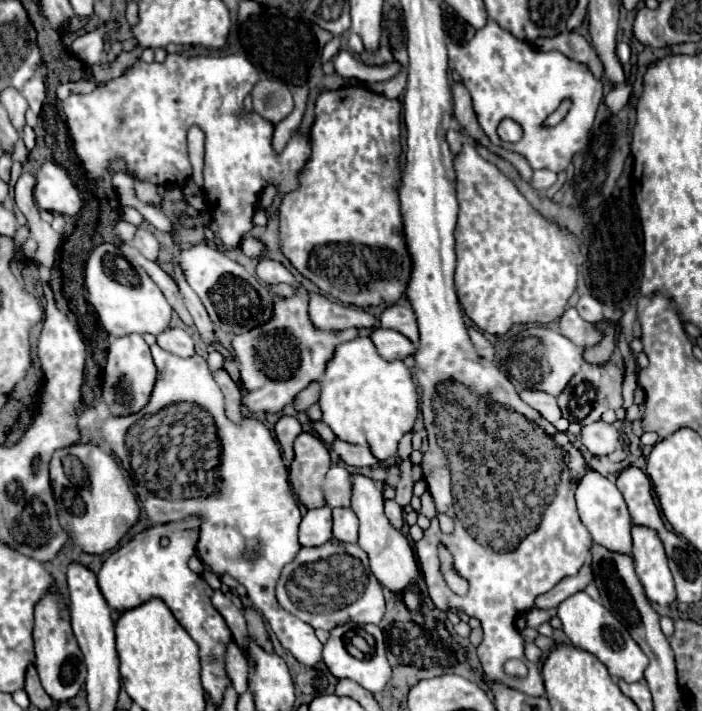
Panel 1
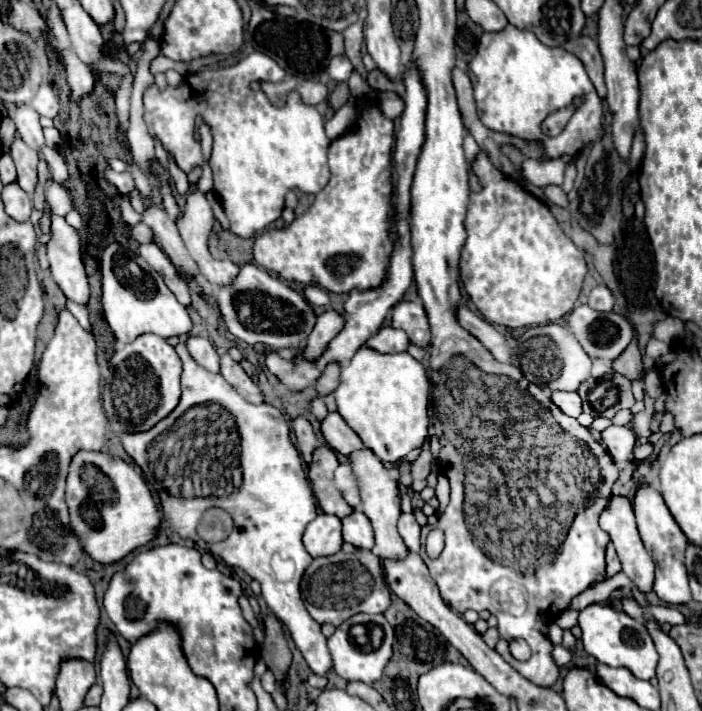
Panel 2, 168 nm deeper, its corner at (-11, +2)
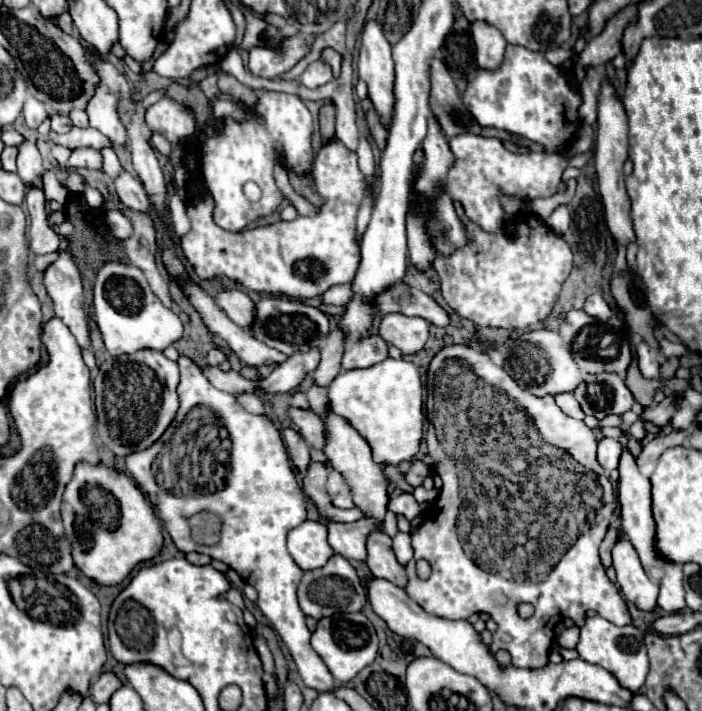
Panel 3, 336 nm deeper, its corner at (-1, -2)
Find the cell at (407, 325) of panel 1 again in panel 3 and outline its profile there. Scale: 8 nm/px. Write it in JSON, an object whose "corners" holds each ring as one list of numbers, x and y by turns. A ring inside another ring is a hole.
{"corners":[[386,314,380,324,380,336,392,346,400,348,404,356,416,354,428,340,430,324,424,318,410,318,404,314]]}

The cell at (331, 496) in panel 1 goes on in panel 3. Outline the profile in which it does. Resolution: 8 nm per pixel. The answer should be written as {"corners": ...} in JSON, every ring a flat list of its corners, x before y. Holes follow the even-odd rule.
{"corners":[[336,470,330,472,328,482,326,482,326,490,328,490,330,500,334,502,334,506,338,506,338,508,354,508,350,488,348,488,346,480,342,478,342,474,338,474]]}

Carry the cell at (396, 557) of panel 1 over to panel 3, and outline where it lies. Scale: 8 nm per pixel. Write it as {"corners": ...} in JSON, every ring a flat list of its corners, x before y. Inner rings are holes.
{"corners":[[328,412,328,416,324,416,322,420,328,424,328,444,324,448,326,458,330,460,332,468,338,470,344,476,344,480,348,482,352,496,354,496,354,504,362,510,362,514,366,518,374,518,378,524,382,524,384,516,386,516,386,506,390,502,388,492,386,492,388,480,382,472,382,466,372,460,368,442,342,416]]}

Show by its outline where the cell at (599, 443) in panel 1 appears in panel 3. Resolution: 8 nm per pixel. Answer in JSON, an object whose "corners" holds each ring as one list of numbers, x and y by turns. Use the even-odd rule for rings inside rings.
{"corners":[[602,438,598,442,598,462,600,462,600,466,606,472,618,468,618,460,620,460,622,450,624,450,624,446,620,444,618,438]]}

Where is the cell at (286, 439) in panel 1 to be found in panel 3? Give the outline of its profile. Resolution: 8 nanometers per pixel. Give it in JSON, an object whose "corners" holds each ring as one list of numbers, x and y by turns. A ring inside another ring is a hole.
{"corners":[[284,428,282,438,286,442,286,448,288,448,288,454,290,454,290,460,294,462,294,466,300,472,306,472,306,468,310,464,310,454,308,454,310,446,306,444,306,440,292,428]]}

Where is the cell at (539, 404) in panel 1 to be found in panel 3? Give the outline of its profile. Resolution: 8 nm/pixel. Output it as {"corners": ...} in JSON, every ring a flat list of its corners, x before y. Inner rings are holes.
{"corners":[[556,394,554,400,556,400,556,406,558,406,564,414,568,414,568,416,572,416,572,418,578,418,578,420,584,418,582,408,580,408,580,404,576,402,576,398,574,398,572,394]]}

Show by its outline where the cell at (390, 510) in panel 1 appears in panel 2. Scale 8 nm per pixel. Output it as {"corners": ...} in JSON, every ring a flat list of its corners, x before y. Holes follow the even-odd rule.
{"corners":[[402,514,398,520,398,532,404,540,404,544,408,546,408,550,418,552,420,550,420,526,414,520,412,514]]}

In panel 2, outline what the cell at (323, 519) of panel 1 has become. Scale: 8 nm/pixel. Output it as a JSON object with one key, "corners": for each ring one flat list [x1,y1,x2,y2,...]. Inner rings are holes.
{"corners":[[324,512,318,514,306,526,306,532,302,536,302,542,304,542,304,548,308,550,308,554,312,558,336,554,344,544,340,528,342,528,340,518,336,518,332,514,324,514]]}

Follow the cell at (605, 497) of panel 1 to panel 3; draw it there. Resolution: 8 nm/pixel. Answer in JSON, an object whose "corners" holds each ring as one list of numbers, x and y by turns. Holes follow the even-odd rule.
{"corners":[[618,532,616,544,612,548,612,566,618,574,618,586,624,600,634,602,640,610,654,610,658,598,658,586,650,582,642,570,638,552,630,546,624,532]]}

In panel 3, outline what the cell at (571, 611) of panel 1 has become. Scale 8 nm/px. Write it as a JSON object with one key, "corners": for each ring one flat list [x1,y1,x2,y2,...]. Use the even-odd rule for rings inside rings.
{"corners":[[590,616,586,618,584,626,580,628,580,642,576,646,578,654,582,660,590,664,598,664,612,672,618,682,628,688,630,692,638,692,638,688,644,684,646,674,648,674,648,656,646,656,646,646,644,646,644,634,628,624,628,626,614,626,612,622,604,620,602,616]]}

